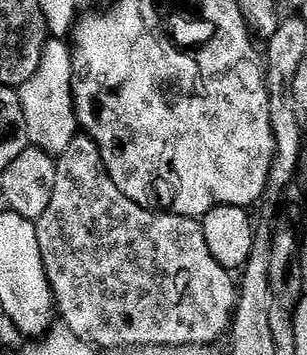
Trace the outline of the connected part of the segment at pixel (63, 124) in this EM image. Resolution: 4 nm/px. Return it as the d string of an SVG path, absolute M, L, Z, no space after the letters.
M45 44L43 55L39 59L39 67L35 67L35 73L31 75L31 79L27 79L27 83L19 86L19 96L30 142L35 143L36 148L42 149L45 153L60 155L63 151L67 151L71 139L79 135L77 112L73 107L73 56L68 44Z

